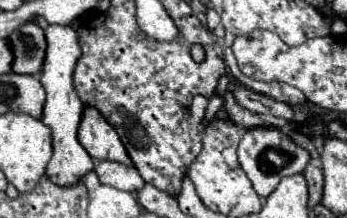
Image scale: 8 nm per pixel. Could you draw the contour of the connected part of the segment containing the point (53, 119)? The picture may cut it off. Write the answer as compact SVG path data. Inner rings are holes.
M50 26L50 30L46 30L46 40L48 40L46 62L40 74L40 82L46 90L42 122L52 130L52 146L54 146L54 156L46 168L46 176L50 176L50 182L58 186L70 186L70 184L78 184L78 180L82 180L94 168L94 160L80 146L76 138L84 104L74 90L72 72L74 72L76 60L80 58L80 46L76 38L76 30L72 30L70 26Z

